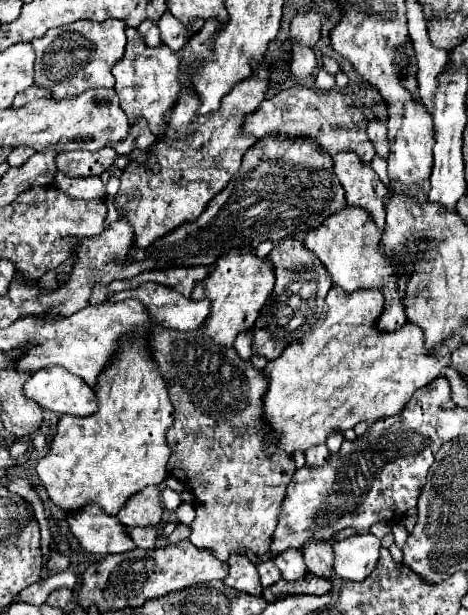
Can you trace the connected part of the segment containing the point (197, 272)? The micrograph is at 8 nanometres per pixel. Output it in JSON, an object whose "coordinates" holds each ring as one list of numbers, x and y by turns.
{"coordinates":[[187,267,187,269,163,269,163,271,143,271,141,275,135,277,135,283,129,283,127,285,121,285,121,281,111,281,109,289,117,291,117,289,131,289,131,287,139,287,143,285,145,281,155,281,155,283,163,283,179,293,183,293,185,297,191,295,193,287,207,279,211,273,209,267]]}

